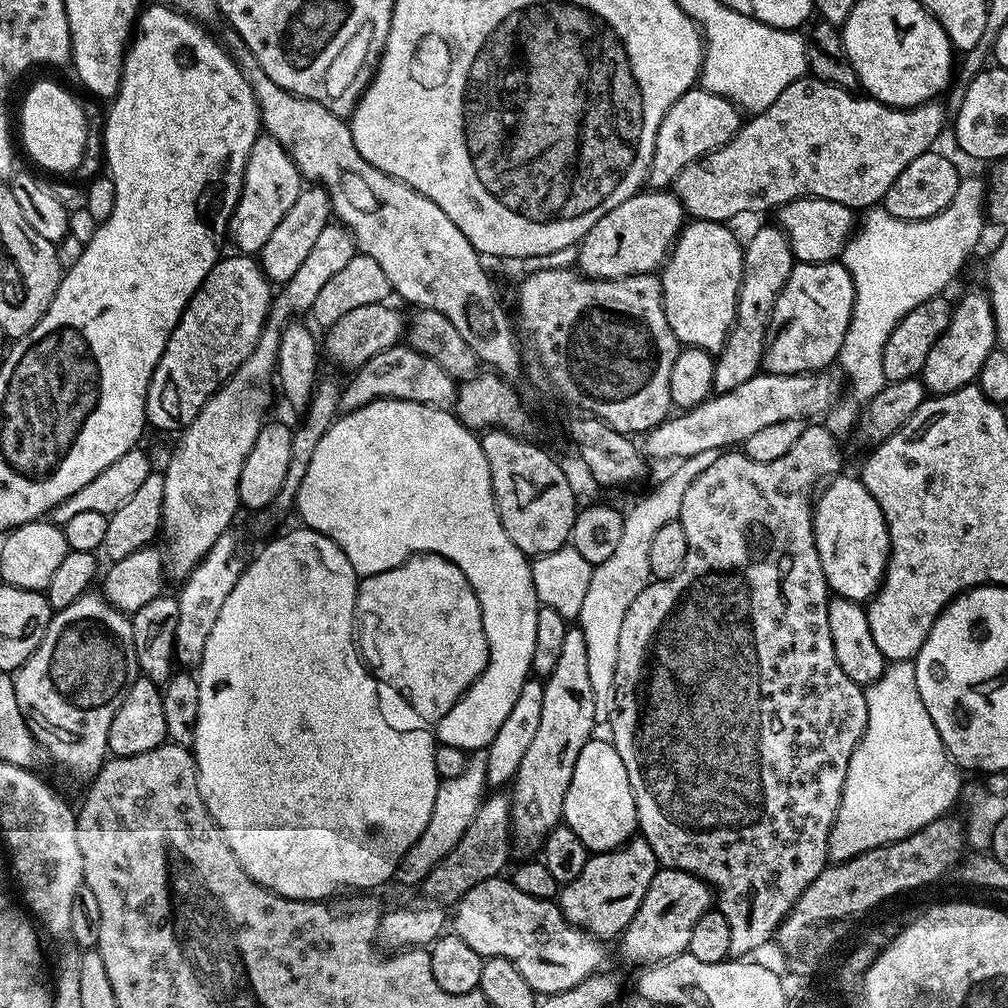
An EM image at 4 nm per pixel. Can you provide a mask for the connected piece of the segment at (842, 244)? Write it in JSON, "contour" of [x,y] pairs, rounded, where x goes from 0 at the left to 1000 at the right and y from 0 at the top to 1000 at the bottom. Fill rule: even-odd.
{"contour":[[[797,194],[769,207],[769,221],[782,234],[787,255],[795,262],[824,262],[846,236],[851,214],[835,200],[823,200],[814,194]]]}

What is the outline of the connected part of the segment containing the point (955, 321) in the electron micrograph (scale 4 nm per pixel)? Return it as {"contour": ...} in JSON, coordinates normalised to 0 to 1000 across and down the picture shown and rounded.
{"contour":[[[975,289],[960,290],[944,307],[940,325],[933,332],[931,339],[919,351],[912,377],[925,393],[942,391],[954,383],[965,380],[974,367],[974,359],[989,344],[988,316],[984,311],[984,302]]]}

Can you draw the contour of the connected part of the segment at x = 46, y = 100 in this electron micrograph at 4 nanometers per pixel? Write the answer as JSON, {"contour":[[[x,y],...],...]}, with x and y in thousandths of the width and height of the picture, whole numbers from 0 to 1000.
{"contour":[[[40,79],[25,93],[24,104],[20,107],[20,135],[24,138],[24,147],[32,154],[33,161],[48,171],[74,172],[85,145],[85,119],[76,96],[71,96],[62,84],[52,79]]]}

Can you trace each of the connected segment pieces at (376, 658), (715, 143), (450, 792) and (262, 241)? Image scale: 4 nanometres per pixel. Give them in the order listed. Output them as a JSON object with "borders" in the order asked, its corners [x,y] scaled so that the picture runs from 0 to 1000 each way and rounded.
{"borders":[[[[419,548],[416,552],[408,552],[403,558],[391,562],[391,565],[379,565],[379,569],[367,569],[360,572],[353,584],[353,618],[355,620],[357,649],[369,670],[380,680],[382,678],[401,688],[410,704],[419,713],[426,714],[426,716],[432,716],[442,708],[446,708],[446,704],[452,699],[454,692],[458,692],[462,684],[478,669],[484,656],[484,634],[482,633],[482,625],[478,621],[478,601],[474,601],[470,581],[466,581],[466,577],[462,577],[462,569],[458,569],[458,565],[454,565],[454,562],[450,562],[450,558],[446,558],[435,550]]],[[[693,85],[681,89],[681,93],[677,93],[677,97],[673,97],[665,109],[661,109],[661,117],[657,117],[649,143],[649,157],[643,170],[642,186],[647,188],[666,188],[681,165],[724,141],[735,122],[735,108],[721,95],[701,91]]],[[[479,745],[469,746],[463,754],[464,759],[453,770],[448,770],[445,774],[444,771],[438,773],[435,788],[431,792],[431,804],[427,804],[427,815],[423,815],[423,823],[415,827],[415,835],[411,835],[411,839],[403,843],[399,855],[395,855],[392,868],[394,874],[398,873],[401,877],[413,877],[413,879],[420,878],[427,863],[431,863],[431,859],[435,859],[435,855],[438,855],[438,851],[442,851],[442,847],[446,847],[446,843],[454,839],[454,831],[458,831],[458,827],[462,827],[462,819],[470,815],[472,805],[482,792],[480,782],[482,783],[484,778],[483,749]]],[[[265,133],[255,135],[252,145],[248,145],[242,184],[224,231],[225,237],[234,241],[233,249],[238,252],[258,251],[260,244],[264,244],[264,239],[268,237],[268,231],[276,225],[276,220],[284,216],[284,208],[296,200],[299,186],[298,171],[288,153],[284,153],[280,141]]]]}

